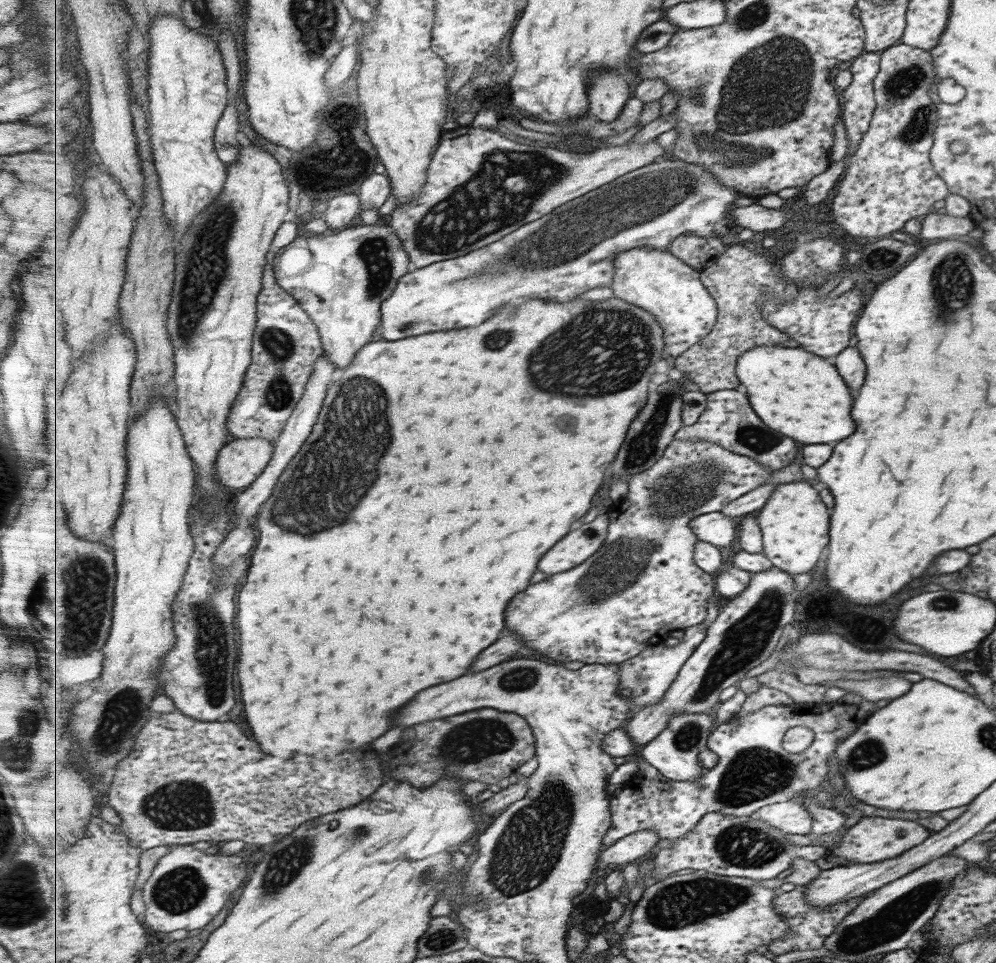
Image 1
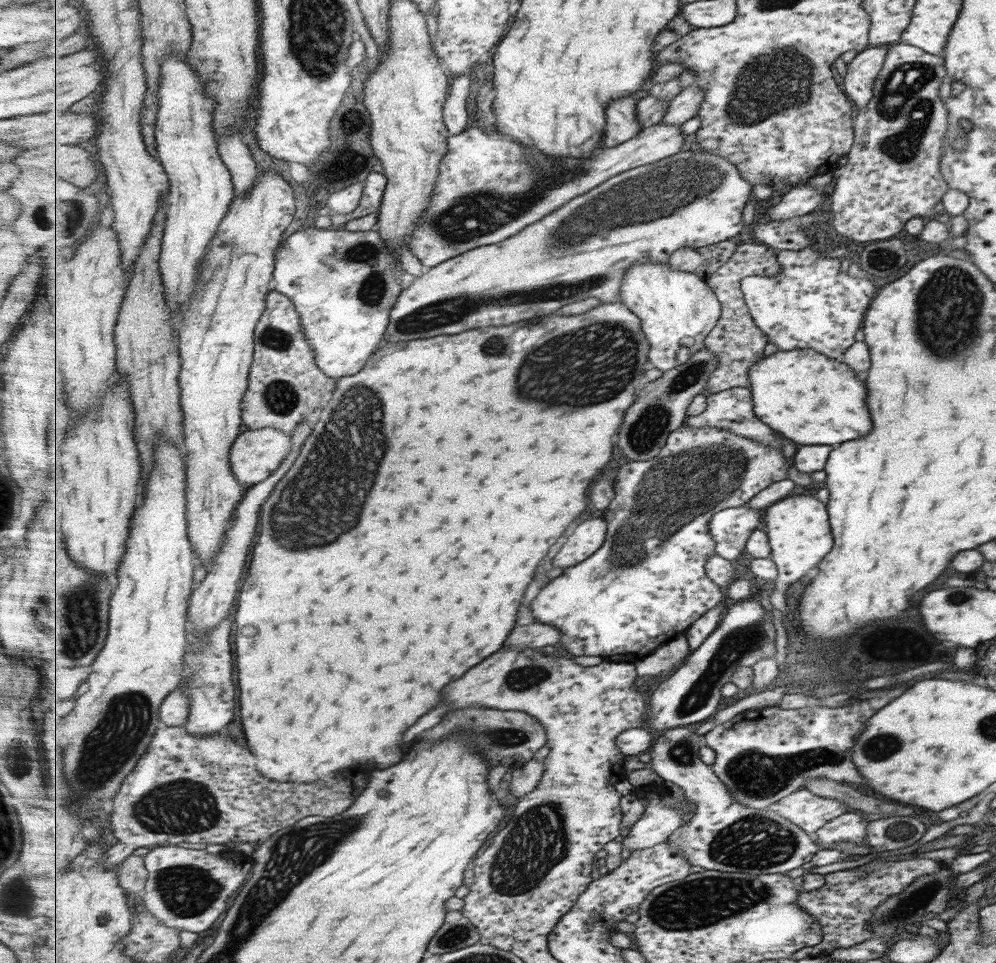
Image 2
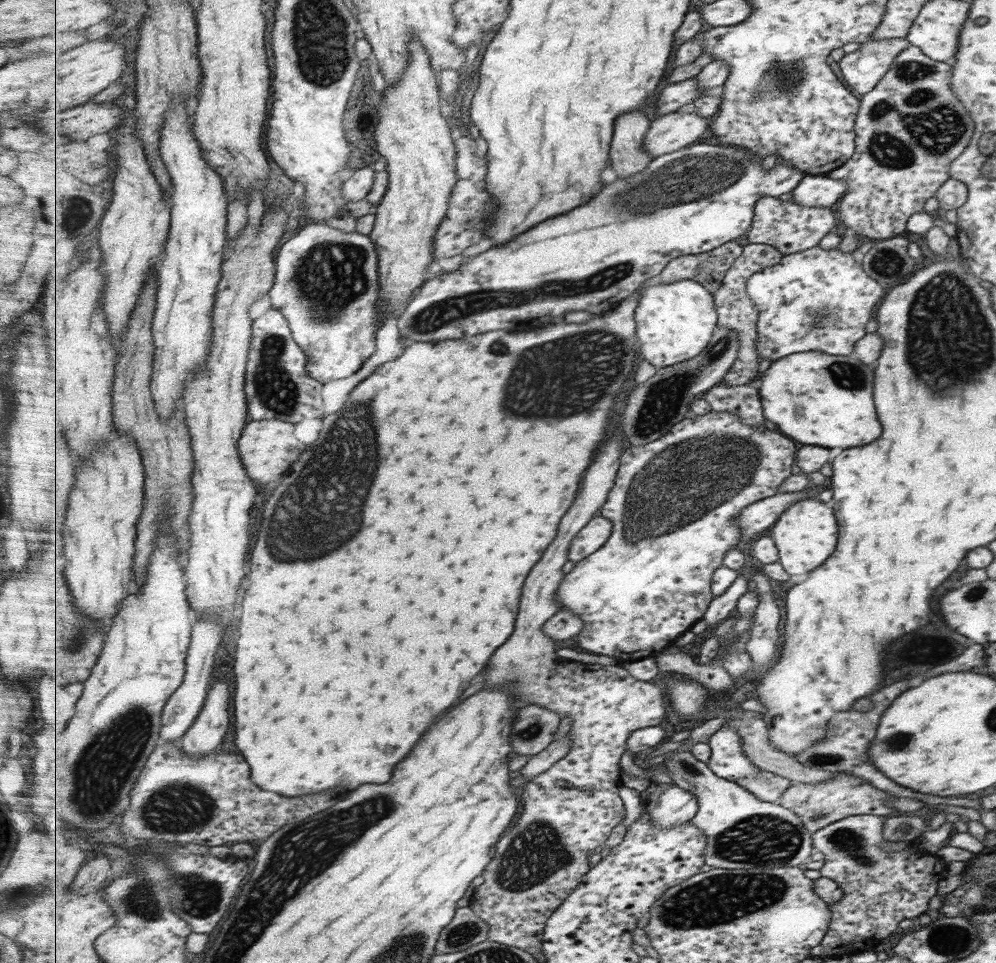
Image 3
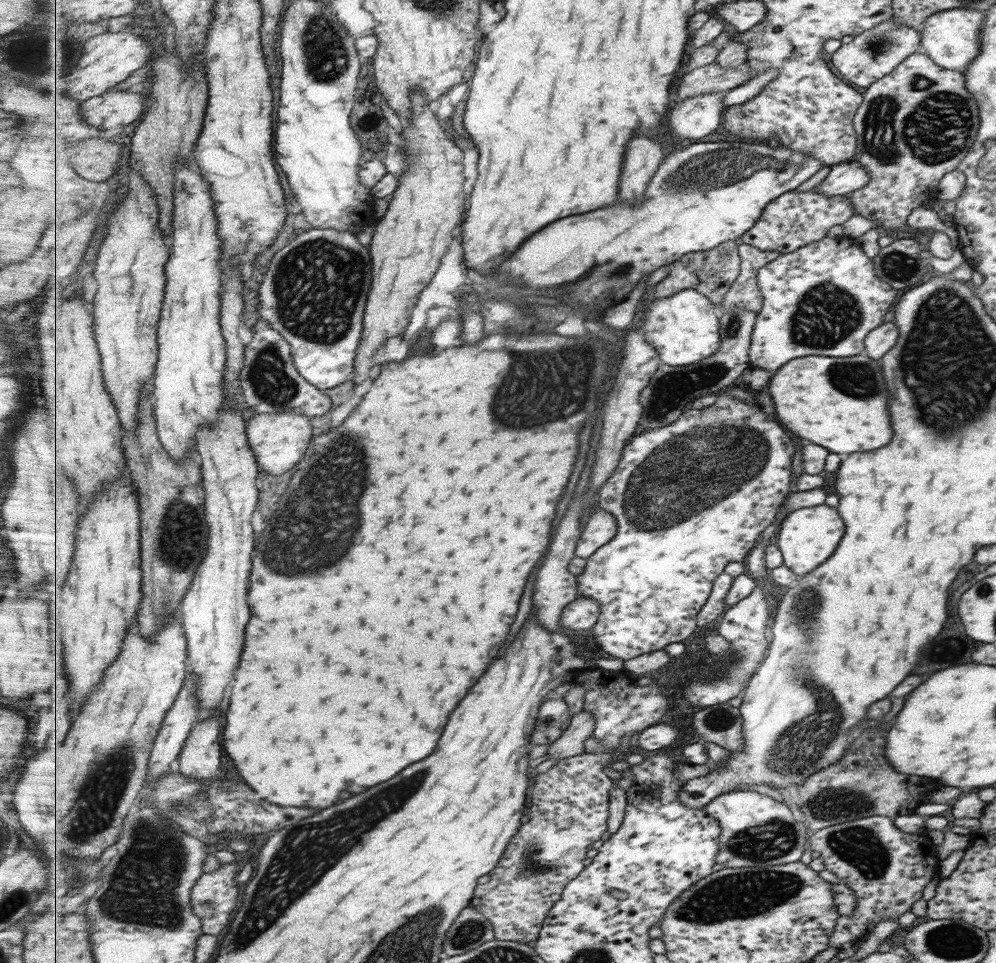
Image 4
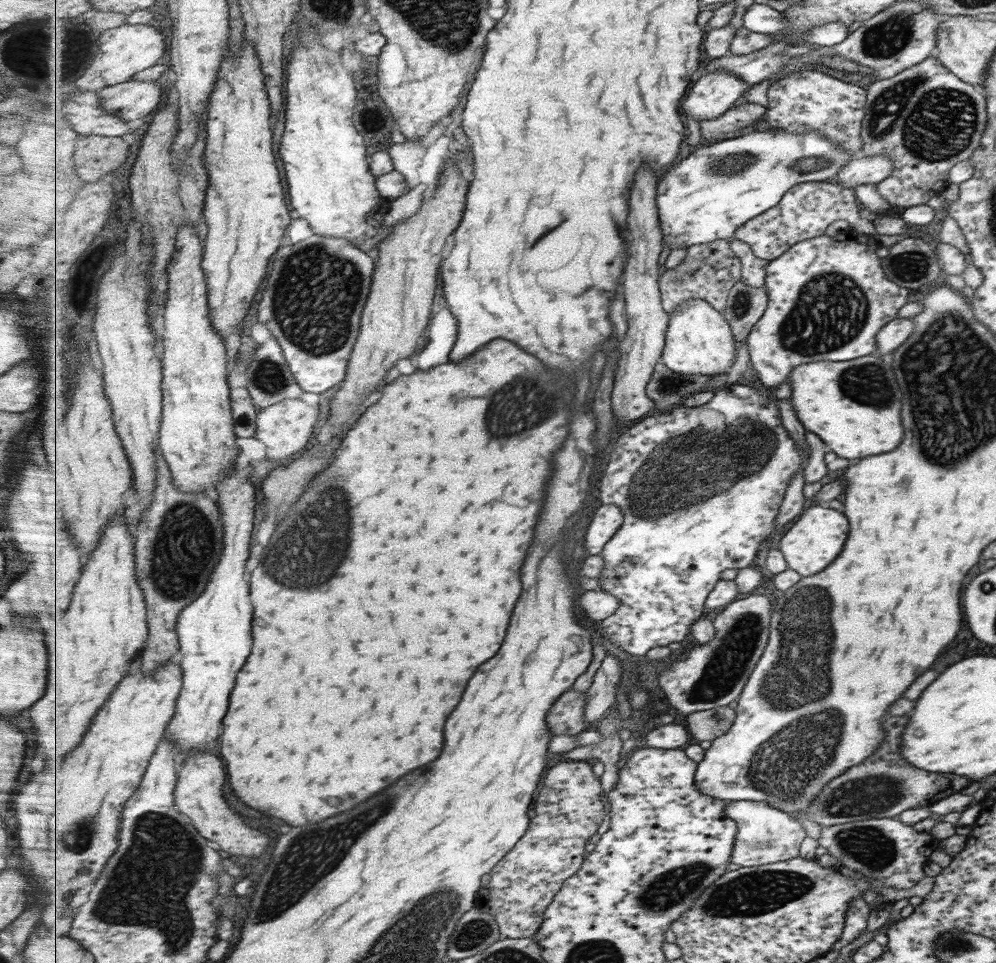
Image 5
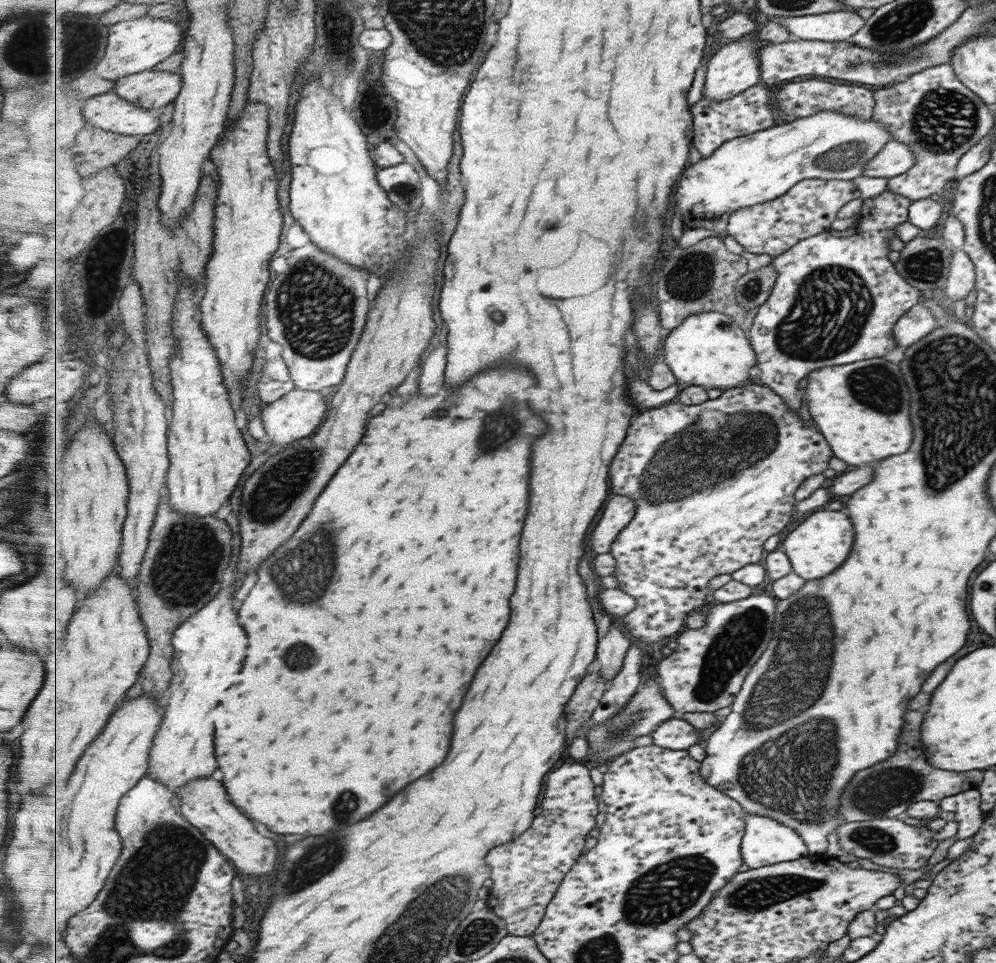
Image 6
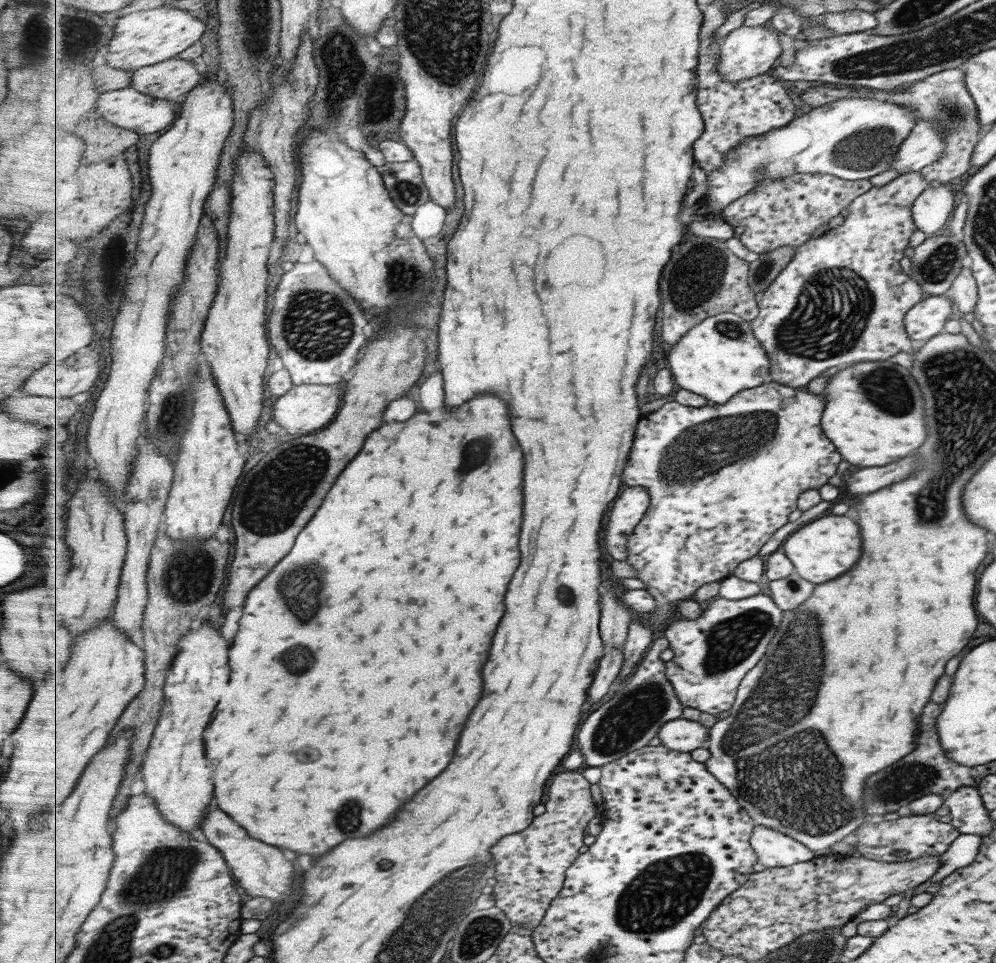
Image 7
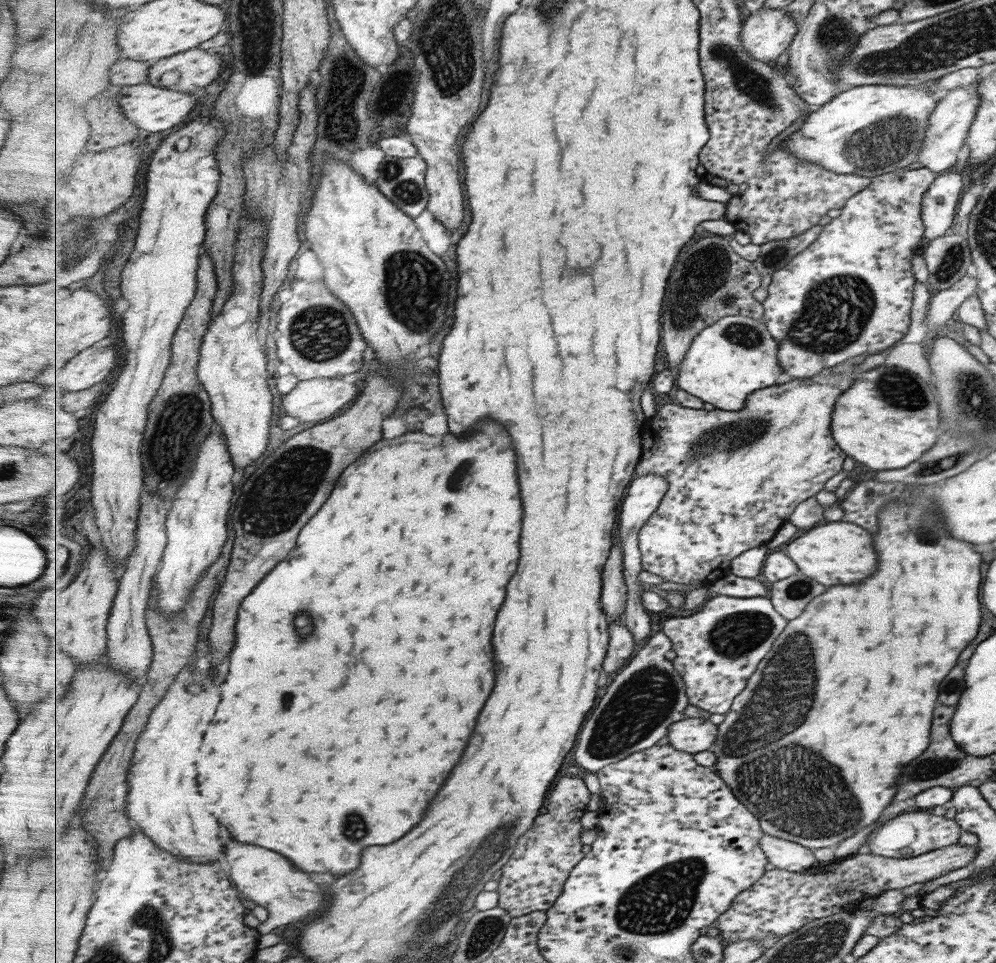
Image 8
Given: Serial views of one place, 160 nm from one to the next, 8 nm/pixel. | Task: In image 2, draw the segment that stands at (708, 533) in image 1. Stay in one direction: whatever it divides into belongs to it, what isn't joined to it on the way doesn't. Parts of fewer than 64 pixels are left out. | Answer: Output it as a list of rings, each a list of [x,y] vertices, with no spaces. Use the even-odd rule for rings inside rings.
[[[741,506],[727,508],[711,517],[709,530],[716,542],[716,552],[723,558],[737,560],[746,544],[764,521],[765,509]]]

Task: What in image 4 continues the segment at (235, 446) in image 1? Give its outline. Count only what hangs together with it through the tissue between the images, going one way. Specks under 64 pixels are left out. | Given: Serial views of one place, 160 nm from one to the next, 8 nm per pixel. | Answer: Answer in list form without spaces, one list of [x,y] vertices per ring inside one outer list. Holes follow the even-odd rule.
[[[277,412],[275,414],[251,414],[247,419],[247,433],[249,444],[256,454],[261,470],[273,476],[289,474],[289,470],[305,459],[305,452],[309,452],[313,441],[313,426],[311,416],[296,412]]]

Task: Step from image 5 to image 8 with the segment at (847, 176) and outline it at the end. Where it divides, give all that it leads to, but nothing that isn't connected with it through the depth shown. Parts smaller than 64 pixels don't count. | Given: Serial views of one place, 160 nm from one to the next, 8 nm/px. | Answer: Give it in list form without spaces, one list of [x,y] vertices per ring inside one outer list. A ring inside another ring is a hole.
[[[974,81],[967,86],[952,88],[937,100],[933,110],[926,118],[926,129],[921,144],[918,146],[914,162],[919,162],[923,167],[926,166],[936,175],[953,168],[957,152],[964,146],[968,134],[967,130],[977,110],[978,100],[980,99],[976,93],[977,83]]]

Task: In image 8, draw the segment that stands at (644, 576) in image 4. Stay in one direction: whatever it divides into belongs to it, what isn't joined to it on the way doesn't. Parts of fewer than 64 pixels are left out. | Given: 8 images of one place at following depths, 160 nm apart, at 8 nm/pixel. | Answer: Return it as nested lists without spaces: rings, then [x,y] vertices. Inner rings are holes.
[[[854,365],[853,371],[849,375],[845,375],[845,372],[831,373],[831,370],[828,372],[825,370],[811,378],[785,379],[780,384],[751,393],[745,403],[745,408],[738,411],[721,410],[709,406],[705,409],[695,410],[678,404],[666,404],[660,407],[644,426],[644,451],[637,465],[638,476],[645,476],[652,472],[664,476],[669,483],[669,490],[661,501],[660,508],[656,510],[656,514],[653,514],[653,518],[648,521],[648,524],[640,530],[640,549],[644,570],[659,575],[667,582],[693,584],[693,586],[699,587],[710,586],[731,572],[734,558],[748,550],[771,542],[779,529],[790,520],[798,505],[817,494],[824,488],[825,480],[836,476],[841,470],[841,462],[845,460],[845,454],[835,446],[835,442],[829,434],[829,422],[835,398],[843,390],[847,390],[853,382],[851,374],[860,374]]]

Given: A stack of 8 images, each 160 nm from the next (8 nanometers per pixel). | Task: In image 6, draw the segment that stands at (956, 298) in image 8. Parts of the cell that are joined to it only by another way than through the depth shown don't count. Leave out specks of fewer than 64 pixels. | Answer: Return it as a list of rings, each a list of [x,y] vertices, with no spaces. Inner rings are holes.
[[[925,302],[916,303],[893,323],[892,337],[896,346],[908,347],[929,334],[937,324],[931,311],[925,307]]]

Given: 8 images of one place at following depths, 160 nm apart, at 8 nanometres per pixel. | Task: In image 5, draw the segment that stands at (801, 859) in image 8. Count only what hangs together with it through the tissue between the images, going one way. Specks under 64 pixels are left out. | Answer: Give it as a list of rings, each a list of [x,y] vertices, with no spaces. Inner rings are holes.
[[[730,801],[727,813],[729,818],[738,824],[733,864],[740,867],[756,867],[799,857],[801,842],[807,838],[807,832],[801,821],[787,811],[773,807],[768,802]]]

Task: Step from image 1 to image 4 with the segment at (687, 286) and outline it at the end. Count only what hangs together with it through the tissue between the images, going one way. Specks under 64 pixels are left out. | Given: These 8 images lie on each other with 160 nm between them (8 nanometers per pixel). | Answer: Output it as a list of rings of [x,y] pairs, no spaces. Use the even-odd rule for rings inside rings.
[[[695,289],[680,290],[669,298],[655,298],[644,307],[643,324],[645,338],[659,353],[662,363],[668,366],[691,366],[713,356],[723,342],[720,317],[717,306],[701,291]]]

